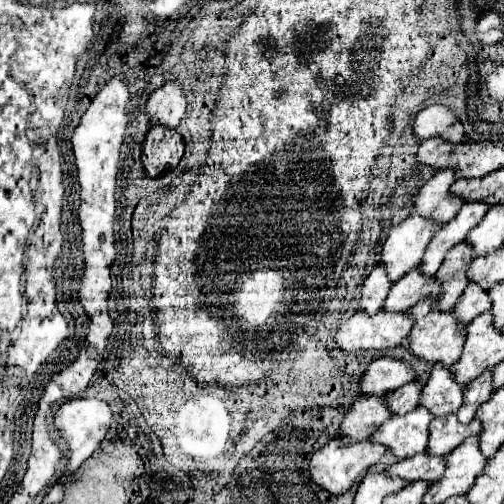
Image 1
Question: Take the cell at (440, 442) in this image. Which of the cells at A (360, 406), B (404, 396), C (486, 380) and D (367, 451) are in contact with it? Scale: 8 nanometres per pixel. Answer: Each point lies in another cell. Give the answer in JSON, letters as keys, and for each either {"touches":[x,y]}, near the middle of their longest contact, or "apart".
{"A":"apart","B":"apart","C":{"touches":[461,421]},"D":"apart"}

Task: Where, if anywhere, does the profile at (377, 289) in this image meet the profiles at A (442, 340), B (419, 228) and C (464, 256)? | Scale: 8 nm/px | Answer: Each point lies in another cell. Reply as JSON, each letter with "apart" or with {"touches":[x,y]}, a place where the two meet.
{"A":"apart","B":{"touches":[386,272]},"C":"apart"}

